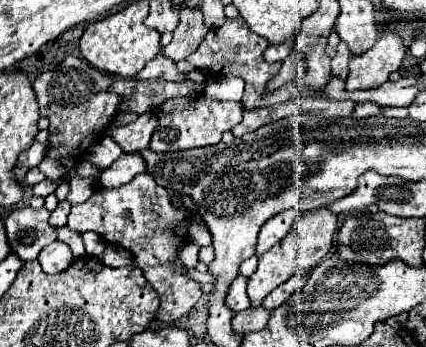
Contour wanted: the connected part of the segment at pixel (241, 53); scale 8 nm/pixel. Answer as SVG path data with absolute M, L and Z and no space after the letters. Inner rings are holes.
M237 18L237 20L227 20L221 28L215 28L215 30L209 30L205 40L201 42L201 46L189 56L185 58L183 62L177 62L175 66L179 68L179 72L191 72L191 70L209 70L211 76L217 76L217 74L223 74L223 76L241 76L245 80L245 96L243 96L243 108L251 110L251 108L259 108L259 106L271 106L275 102L285 102L285 88L273 92L273 94L265 94L265 84L279 72L281 64L275 62L275 64L267 64L263 60L263 52L265 52L265 46L269 45L269 42L251 32L245 24L243 18Z

